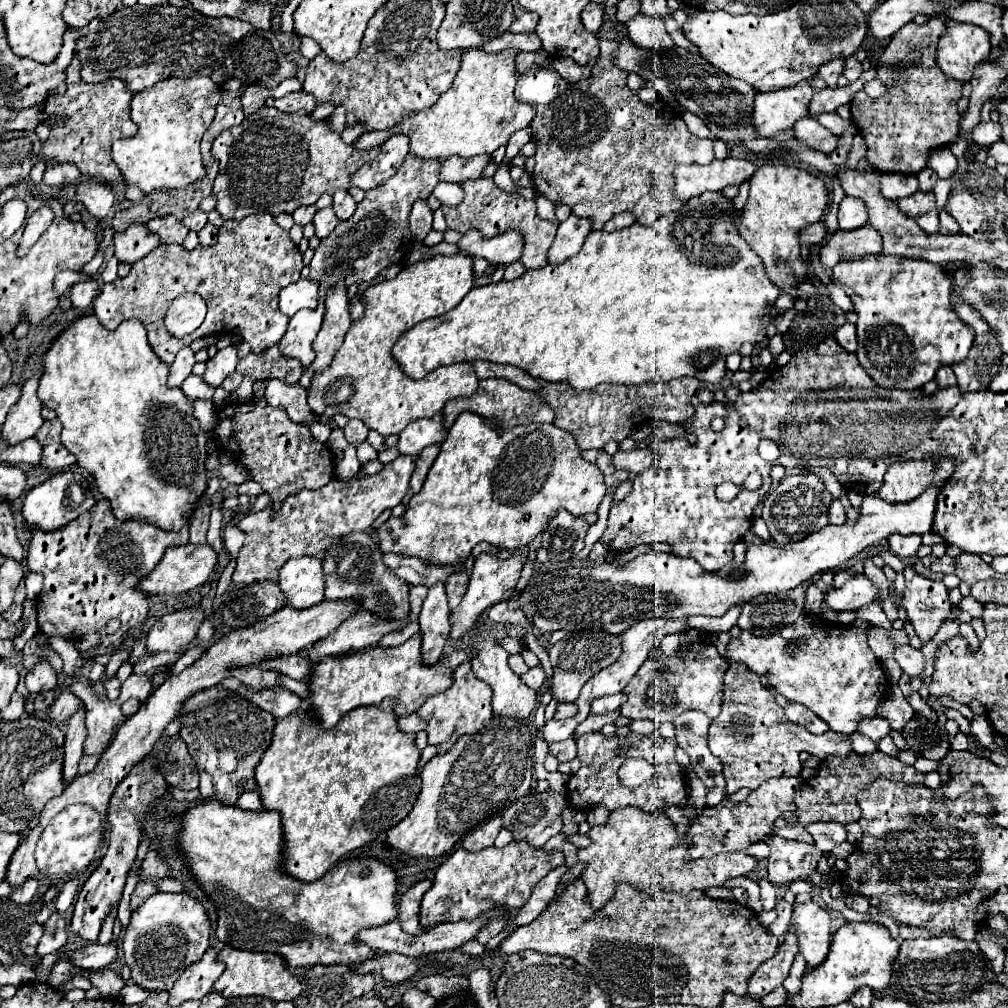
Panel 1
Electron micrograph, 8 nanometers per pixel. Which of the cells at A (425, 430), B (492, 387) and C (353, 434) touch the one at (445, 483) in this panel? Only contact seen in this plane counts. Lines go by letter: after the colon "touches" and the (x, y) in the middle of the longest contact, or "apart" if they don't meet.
A: touches (445, 437)
B: touches (496, 420)
C: apart

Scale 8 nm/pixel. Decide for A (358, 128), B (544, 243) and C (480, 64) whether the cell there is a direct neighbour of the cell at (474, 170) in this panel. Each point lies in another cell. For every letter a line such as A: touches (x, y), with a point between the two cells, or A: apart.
A: apart
B: touches (470, 179)
C: touches (465, 157)

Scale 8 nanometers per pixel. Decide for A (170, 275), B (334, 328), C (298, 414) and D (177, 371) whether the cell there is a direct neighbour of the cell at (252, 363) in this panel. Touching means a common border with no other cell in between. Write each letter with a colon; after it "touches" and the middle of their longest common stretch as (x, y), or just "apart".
A: touches (264, 348)
B: touches (300, 376)
C: touches (282, 380)
D: apart

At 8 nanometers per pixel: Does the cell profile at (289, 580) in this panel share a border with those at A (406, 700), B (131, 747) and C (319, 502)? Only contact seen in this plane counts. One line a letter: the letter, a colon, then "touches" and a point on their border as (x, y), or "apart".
A: apart
B: touches (304, 608)
C: touches (295, 557)

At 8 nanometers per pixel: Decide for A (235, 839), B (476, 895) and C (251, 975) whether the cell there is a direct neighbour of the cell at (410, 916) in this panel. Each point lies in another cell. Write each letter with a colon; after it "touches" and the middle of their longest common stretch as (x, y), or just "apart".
A: touches (397, 910)
B: touches (421, 902)
C: apart

